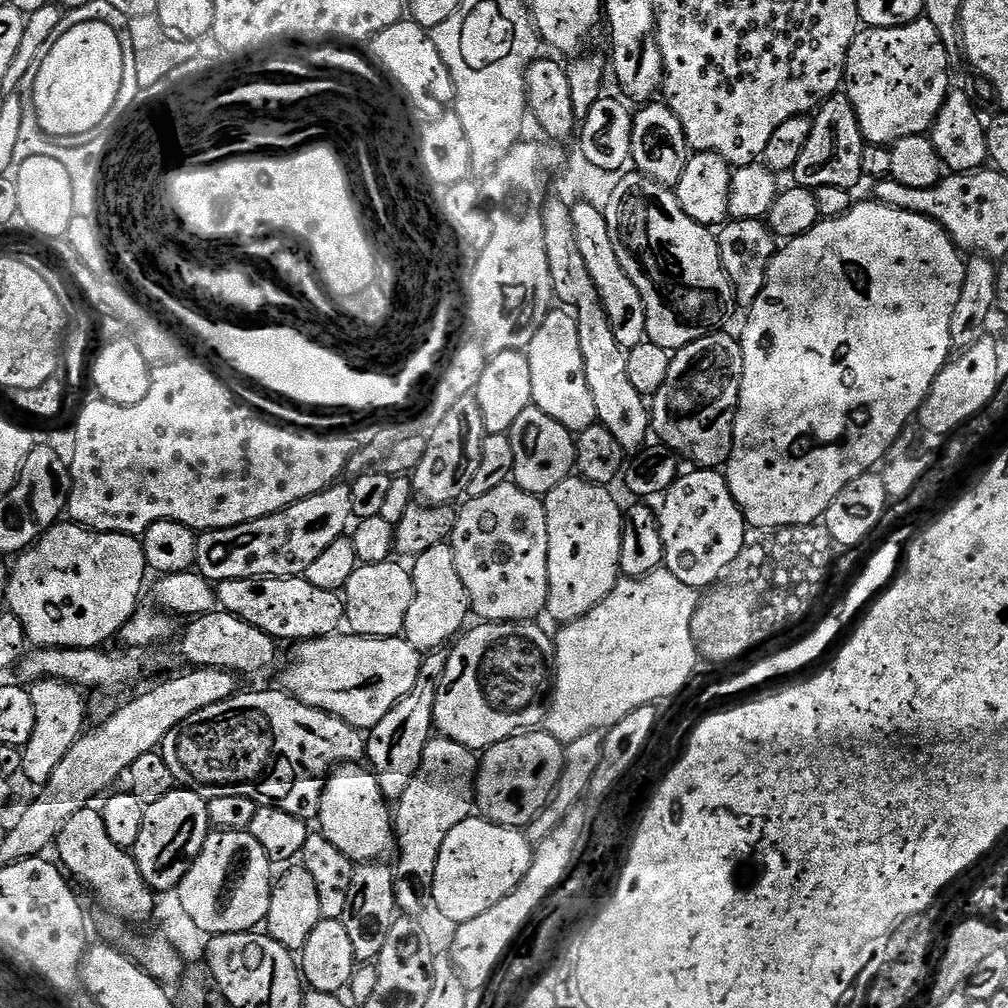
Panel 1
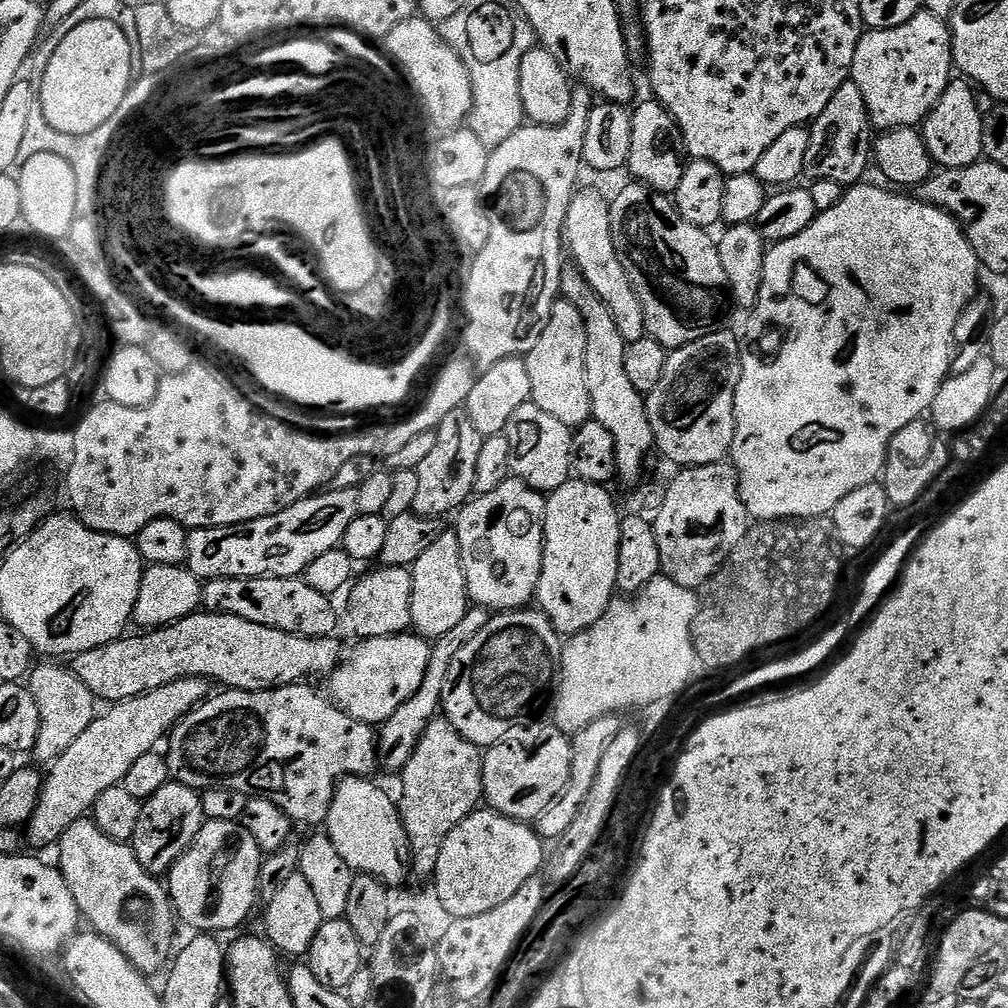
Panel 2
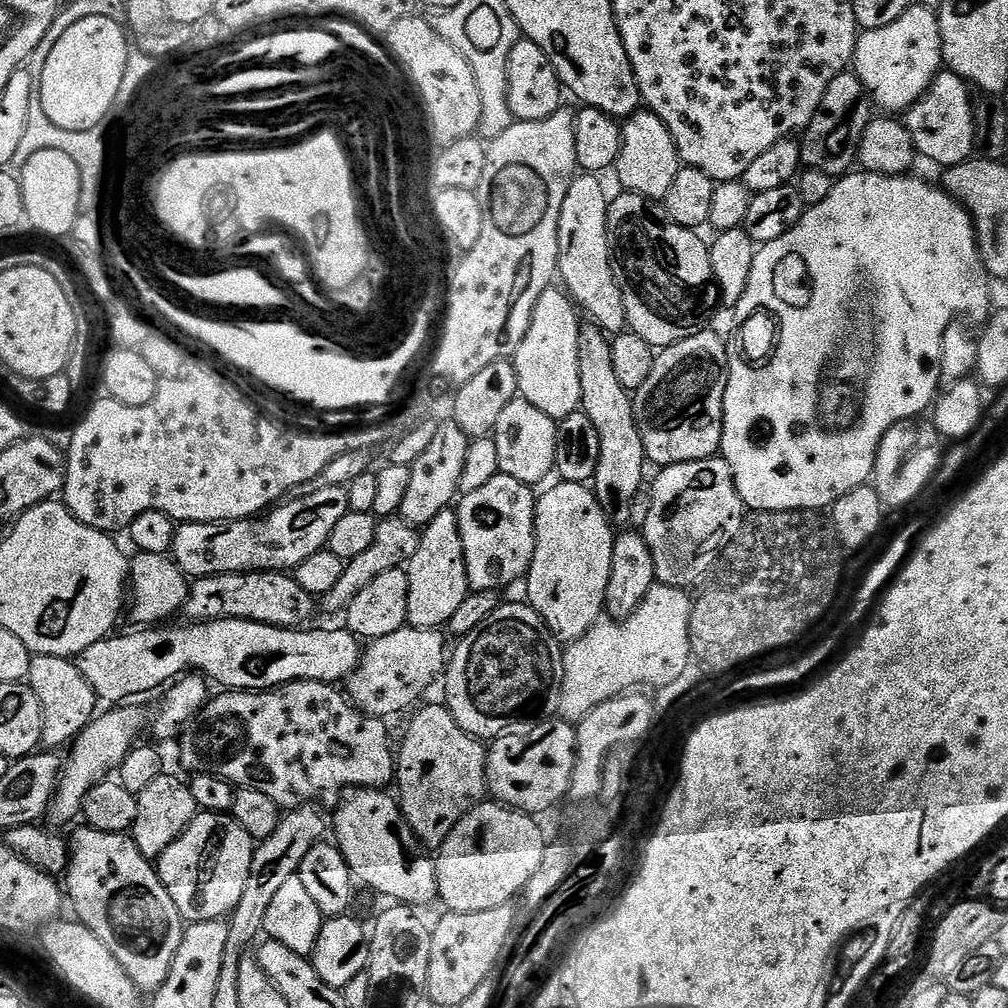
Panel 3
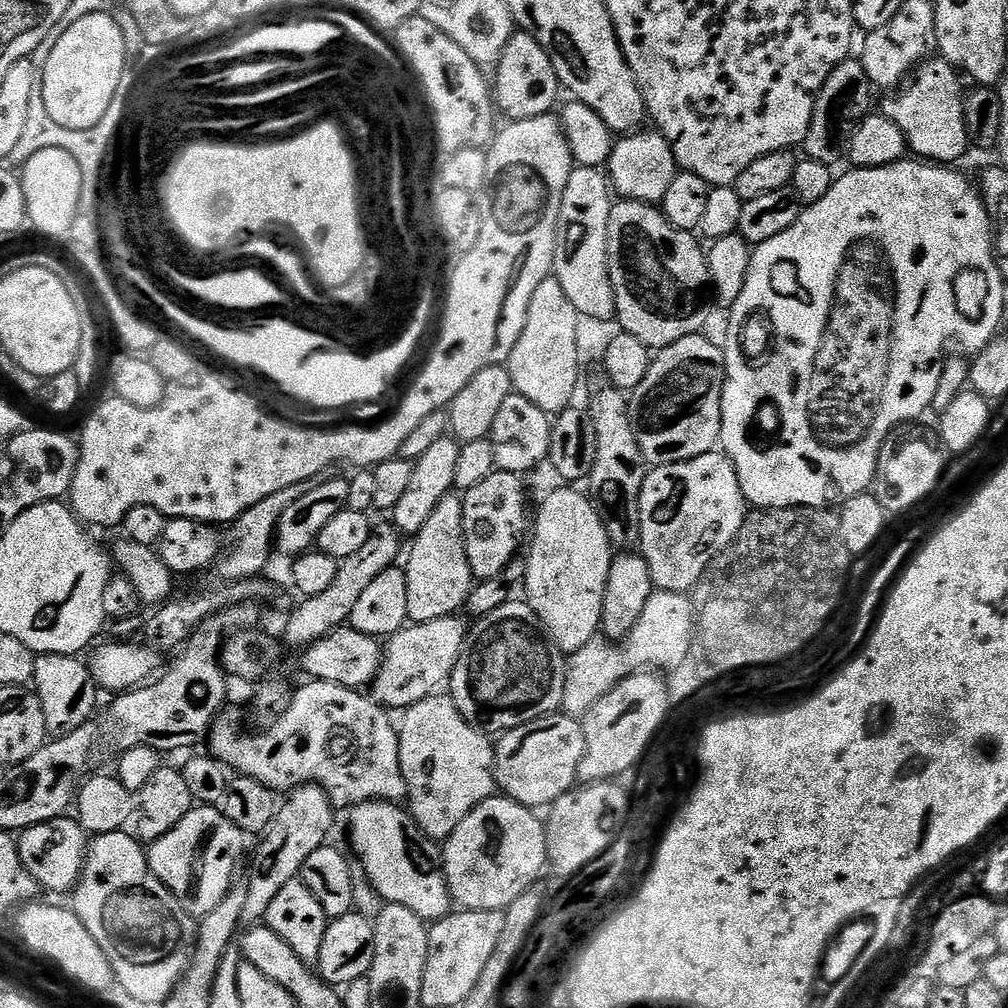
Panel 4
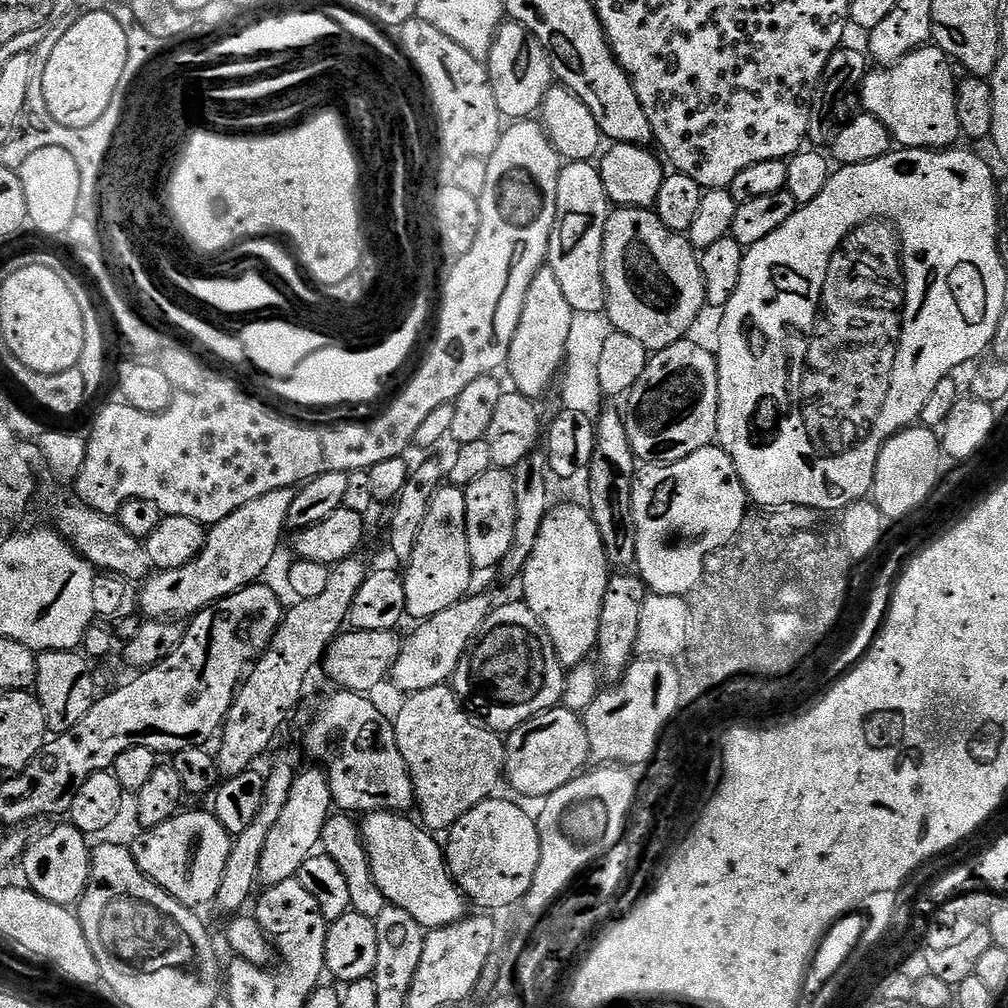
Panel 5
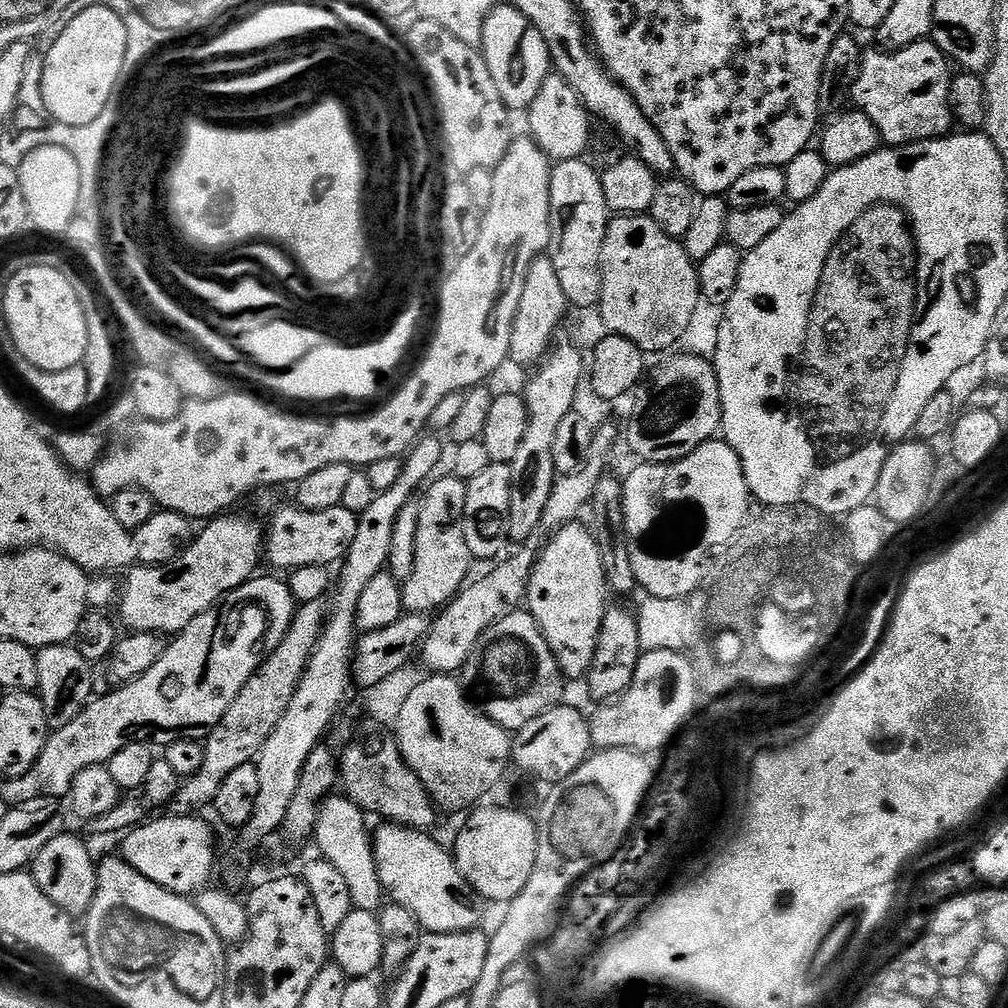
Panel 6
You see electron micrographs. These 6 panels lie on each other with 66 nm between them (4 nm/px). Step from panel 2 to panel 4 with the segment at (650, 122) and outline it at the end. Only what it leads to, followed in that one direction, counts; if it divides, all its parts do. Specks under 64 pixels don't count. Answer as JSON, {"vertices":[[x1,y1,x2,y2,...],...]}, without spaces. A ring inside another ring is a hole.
{"vertices":[[637,130,631,134,621,135,613,143,612,153,606,165,606,175,611,191,617,197,659,206,662,198,666,198,670,182,674,182,678,165,664,137,655,130,644,131]]}

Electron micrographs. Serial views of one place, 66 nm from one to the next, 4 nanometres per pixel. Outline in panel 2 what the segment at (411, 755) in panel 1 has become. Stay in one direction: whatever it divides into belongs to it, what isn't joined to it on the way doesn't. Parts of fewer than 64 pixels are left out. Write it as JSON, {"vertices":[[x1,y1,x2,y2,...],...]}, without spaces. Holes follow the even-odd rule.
{"vertices":[[479,606,469,607,467,614,463,615,449,632,431,641,432,653,430,662,426,666,426,678,422,678,422,686,418,686,415,694,406,702,402,702,402,706,398,706,398,710,394,710,394,714,390,714,390,718,379,725,376,758,381,769,385,768,388,772,396,772,395,774,403,773,406,762,410,762,425,728,431,721,437,719,441,711,444,689,448,687,448,675,450,666,454,662,454,654,458,654,458,650,462,650,462,646,466,646,466,642,470,642,470,638,474,638,474,634,478,634,482,626,486,626,489,618,489,609]]}

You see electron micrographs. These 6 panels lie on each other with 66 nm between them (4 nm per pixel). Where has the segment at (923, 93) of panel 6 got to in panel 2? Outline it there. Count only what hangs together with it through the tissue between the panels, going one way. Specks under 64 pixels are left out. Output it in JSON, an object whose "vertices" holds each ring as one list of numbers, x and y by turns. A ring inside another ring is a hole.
{"vertices":[[956,78,938,98,938,102,922,125,926,150,932,155,933,165,940,168,961,168,970,166,983,157,982,150,982,108,976,105,977,93,967,79]]}

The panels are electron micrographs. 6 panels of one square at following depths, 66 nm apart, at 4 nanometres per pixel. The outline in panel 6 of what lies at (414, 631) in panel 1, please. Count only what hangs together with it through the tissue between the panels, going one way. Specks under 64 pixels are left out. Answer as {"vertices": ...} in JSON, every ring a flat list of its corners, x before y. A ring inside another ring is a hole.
{"vertices":[[451,474,442,476,427,485,423,493,424,501,419,501,418,504,420,513,414,570,410,578,402,584,404,610,408,614,432,614,449,604,460,594,461,588,465,587,469,579,468,571,471,570,472,564,474,565,464,533,467,483]]}

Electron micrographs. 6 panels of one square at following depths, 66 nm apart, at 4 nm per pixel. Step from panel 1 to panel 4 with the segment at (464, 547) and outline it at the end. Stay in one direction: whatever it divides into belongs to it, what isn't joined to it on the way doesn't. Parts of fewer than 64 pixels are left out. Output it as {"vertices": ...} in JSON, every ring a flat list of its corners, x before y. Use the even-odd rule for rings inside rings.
{"vertices":[[491,472,478,486,474,486,469,492,463,493,464,502,464,545,466,546,466,558,470,562,470,570,477,581,489,580,502,570,510,561,517,559,520,548,520,539,525,539,526,524,524,528,524,484,515,472]]}

